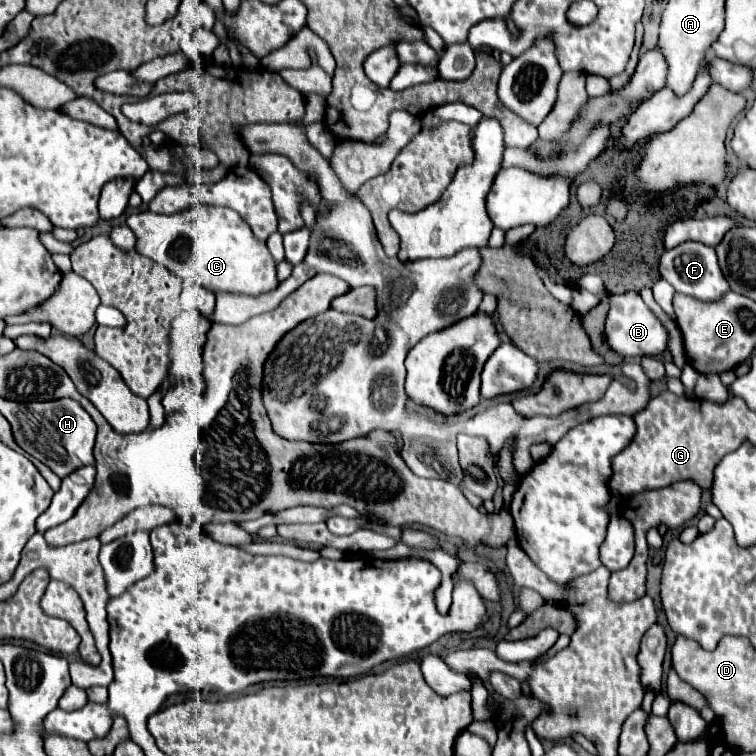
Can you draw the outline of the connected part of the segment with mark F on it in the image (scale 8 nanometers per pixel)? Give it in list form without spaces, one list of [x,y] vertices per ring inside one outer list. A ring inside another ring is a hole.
[[[686,241],[670,251],[664,251],[664,255],[660,257],[658,271],[660,271],[662,279],[668,281],[678,293],[692,295],[696,299],[704,299],[704,301],[720,299],[720,295],[724,295],[724,291],[730,289],[720,267],[718,267],[714,247],[708,247],[708,245],[702,245],[696,241]]]

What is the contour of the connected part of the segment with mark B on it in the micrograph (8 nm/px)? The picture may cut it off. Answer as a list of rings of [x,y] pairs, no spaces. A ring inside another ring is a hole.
[[[586,273],[578,281],[578,285],[582,289],[588,289],[600,301],[608,301],[610,309],[608,309],[608,315],[606,315],[604,335],[606,335],[608,347],[614,353],[618,353],[620,357],[658,357],[660,353],[666,351],[668,333],[660,325],[660,321],[654,317],[654,313],[644,305],[644,301],[640,299],[638,293],[628,291],[628,293],[622,293],[622,295],[612,295],[612,293],[608,293],[608,289],[604,287],[600,275],[596,275],[596,273]]]

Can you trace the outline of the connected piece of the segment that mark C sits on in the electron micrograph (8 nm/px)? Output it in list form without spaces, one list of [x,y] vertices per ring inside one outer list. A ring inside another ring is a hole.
[[[196,205],[176,215],[158,215],[152,211],[136,213],[128,217],[130,229],[136,233],[136,251],[160,265],[168,271],[174,271],[180,279],[192,279],[198,285],[204,285],[210,291],[226,291],[226,293],[240,293],[240,295],[260,295],[278,287],[276,279],[276,265],[272,263],[272,255],[266,249],[266,243],[254,239],[250,227],[242,221],[242,217],[224,207],[212,205]]]

